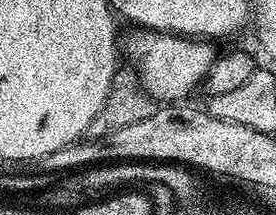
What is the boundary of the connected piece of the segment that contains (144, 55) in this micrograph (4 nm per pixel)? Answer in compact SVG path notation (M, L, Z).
M133 31L128 40L128 56L133 60L134 71L144 89L157 102L184 102L195 88L203 85L210 66L218 52L209 41L187 36L171 36L169 32Z

